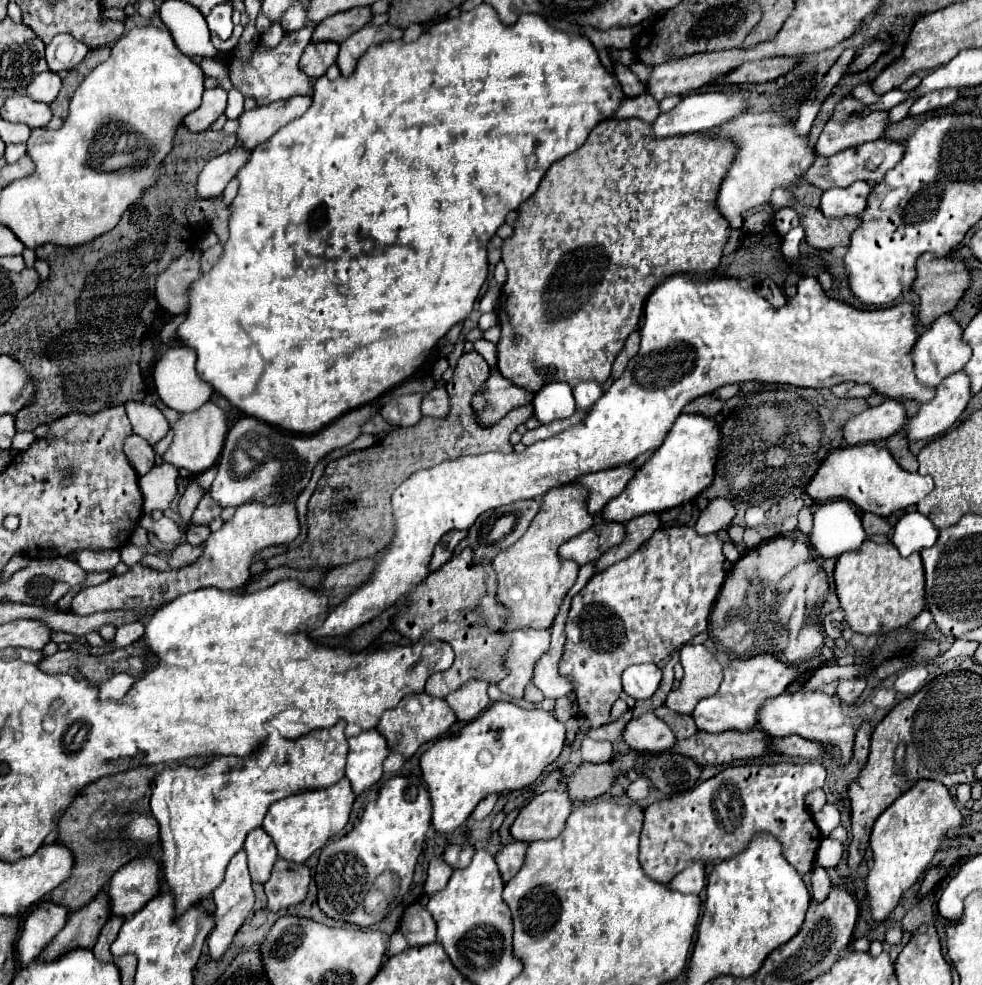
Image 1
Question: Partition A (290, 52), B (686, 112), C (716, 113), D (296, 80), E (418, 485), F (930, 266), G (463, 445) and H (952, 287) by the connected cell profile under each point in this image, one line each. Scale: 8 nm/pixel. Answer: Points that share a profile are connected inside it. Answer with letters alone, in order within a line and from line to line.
A D
B C
E
F H
G

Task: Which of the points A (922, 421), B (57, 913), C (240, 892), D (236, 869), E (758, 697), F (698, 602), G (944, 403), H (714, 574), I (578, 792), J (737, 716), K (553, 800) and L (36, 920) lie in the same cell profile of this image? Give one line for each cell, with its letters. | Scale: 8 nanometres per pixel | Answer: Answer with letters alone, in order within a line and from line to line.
A G
B L
C D
E J
F H
I
K

